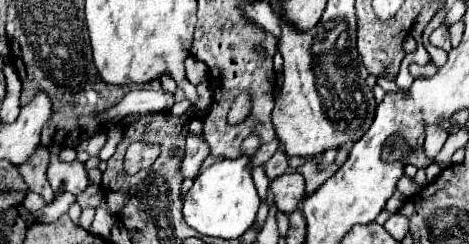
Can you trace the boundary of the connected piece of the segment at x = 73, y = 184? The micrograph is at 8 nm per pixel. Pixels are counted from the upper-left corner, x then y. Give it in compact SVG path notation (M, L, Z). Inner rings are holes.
M50 146L48 150L52 154L52 160L50 160L50 166L48 166L48 182L50 182L54 192L70 192L77 196L84 191L90 184L90 182L86 182L86 178L80 178L80 170L84 168L84 164L80 160L74 160L70 164L60 162L58 160L60 148Z

